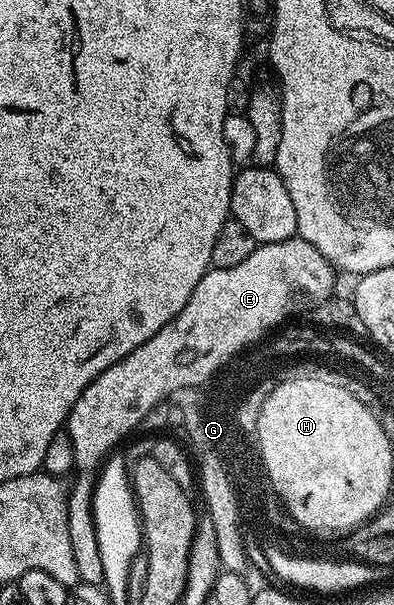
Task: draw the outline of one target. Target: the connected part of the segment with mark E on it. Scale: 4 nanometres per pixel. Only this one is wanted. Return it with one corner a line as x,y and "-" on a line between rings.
294,236
283,240
282,242
262,242
254,245
251,256
247,256
247,260
235,264
235,268
211,268
199,280
199,284
195,284
195,292
191,292
191,300
187,300
187,304
183,304
183,308
172,320
163,328
159,328
159,332
155,332
155,336
151,336
151,340
147,340
143,344
139,344
139,348
135,348
135,352
131,352
127,356
123,356
123,360
119,360
115,364
111,364
111,368
107,368
97,377
94,382
87,384
87,388
79,396
79,400
75,400
75,404
69,413
67,423
67,437
71,442
71,448
75,452
75,470
77,479
74,480
72,489
69,490
69,511
67,512
67,528
71,536
71,556
75,558
75,568
79,568
79,579
86,586
101,586
104,580
103,563
99,560
99,545
96,540
95,520
93,519
93,488
98,478
99,463
114,449
112,447
116,442
121,442
129,433
136,431
140,422
147,416
150,407
156,407
159,400
157,398
166,398
172,395
173,390
184,386
185,380
195,380
196,377
202,377
203,372
216,367
217,362
222,361
226,356
232,353
237,346
245,346
245,342
249,342
249,338
257,338
257,334
261,334
261,330
265,330
265,326
273,326
273,322
285,318
285,314
301,310
301,306
306,306
308,310
315,306
325,303
334,297
333,292
333,274
335,275
335,267
330,264
327,259
321,255
319,248
315,248
311,244
307,244
307,240
303,240
300,236

